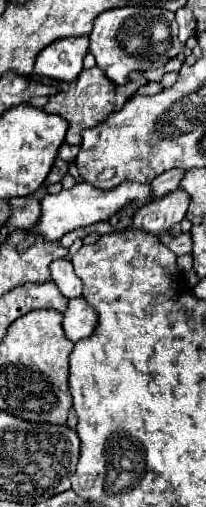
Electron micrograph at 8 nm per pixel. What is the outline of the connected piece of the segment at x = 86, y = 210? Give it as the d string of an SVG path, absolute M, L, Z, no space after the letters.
M86 182L76 184L70 190L62 190L60 194L48 194L40 204L42 204L42 216L40 222L36 224L36 228L28 230L26 240L18 246L18 250L26 250L30 244L34 244L36 236L44 236L46 240L60 240L64 234L76 230L76 228L84 228L96 222L104 222L110 220L112 216L120 214L124 208L130 206L142 206L152 198L152 190L148 184L136 184L136 182L122 182L122 186L116 186L114 190L98 190Z

